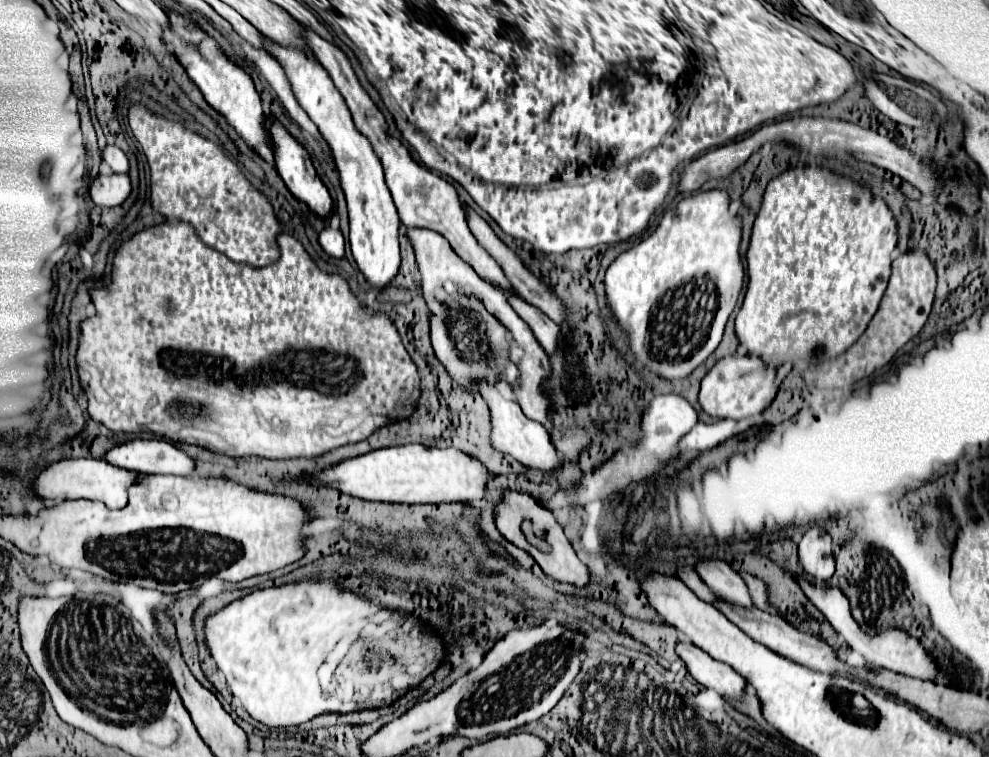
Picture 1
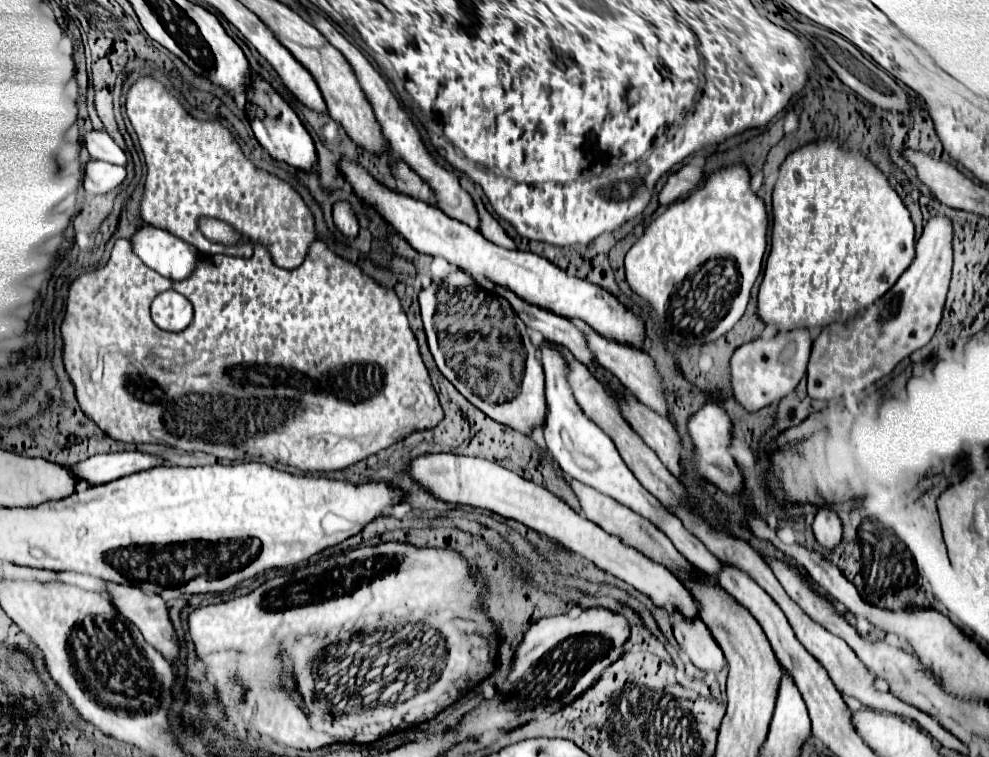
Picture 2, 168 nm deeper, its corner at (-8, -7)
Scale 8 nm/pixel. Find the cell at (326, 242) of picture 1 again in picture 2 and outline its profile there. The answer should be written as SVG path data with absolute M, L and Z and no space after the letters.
M336 202L334 204L334 222L338 230L346 236L356 236L358 234L358 218L350 206L350 202Z

